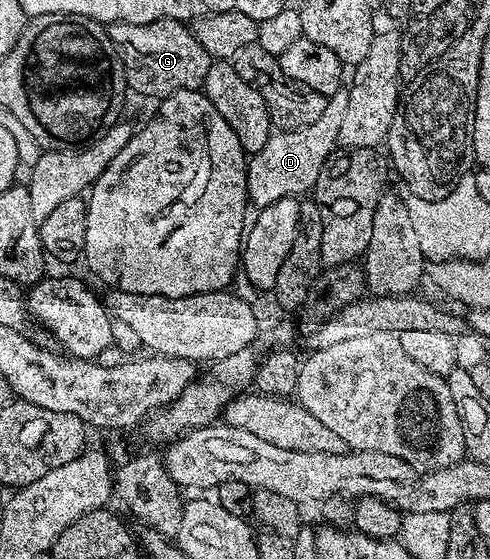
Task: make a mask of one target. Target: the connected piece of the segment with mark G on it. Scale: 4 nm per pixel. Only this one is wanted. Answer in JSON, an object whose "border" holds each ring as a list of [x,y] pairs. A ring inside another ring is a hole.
{"border":[[[162,17],[144,25],[112,21],[107,25],[107,34],[119,53],[132,94],[162,99],[182,89],[199,89],[213,63],[205,47],[197,43],[194,28],[172,17]]]}

